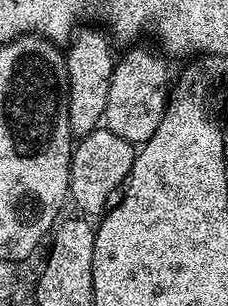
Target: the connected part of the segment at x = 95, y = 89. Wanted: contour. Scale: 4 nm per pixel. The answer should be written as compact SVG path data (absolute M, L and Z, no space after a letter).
M79 28L69 42L70 50L67 48L64 53L66 70L70 76L68 123L71 134L78 139L87 137L93 129L97 129L103 124L108 103L110 75L114 72L116 64L115 54L110 54L111 42L108 40L107 34L101 28L98 29Z

